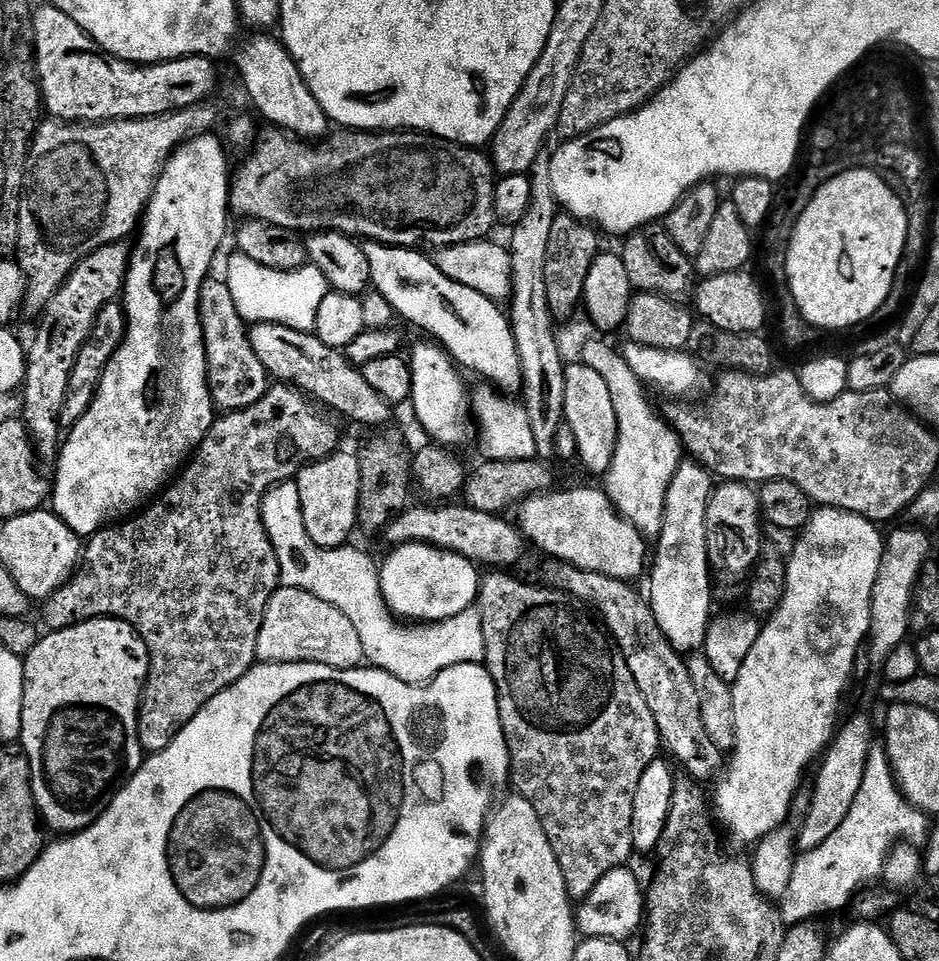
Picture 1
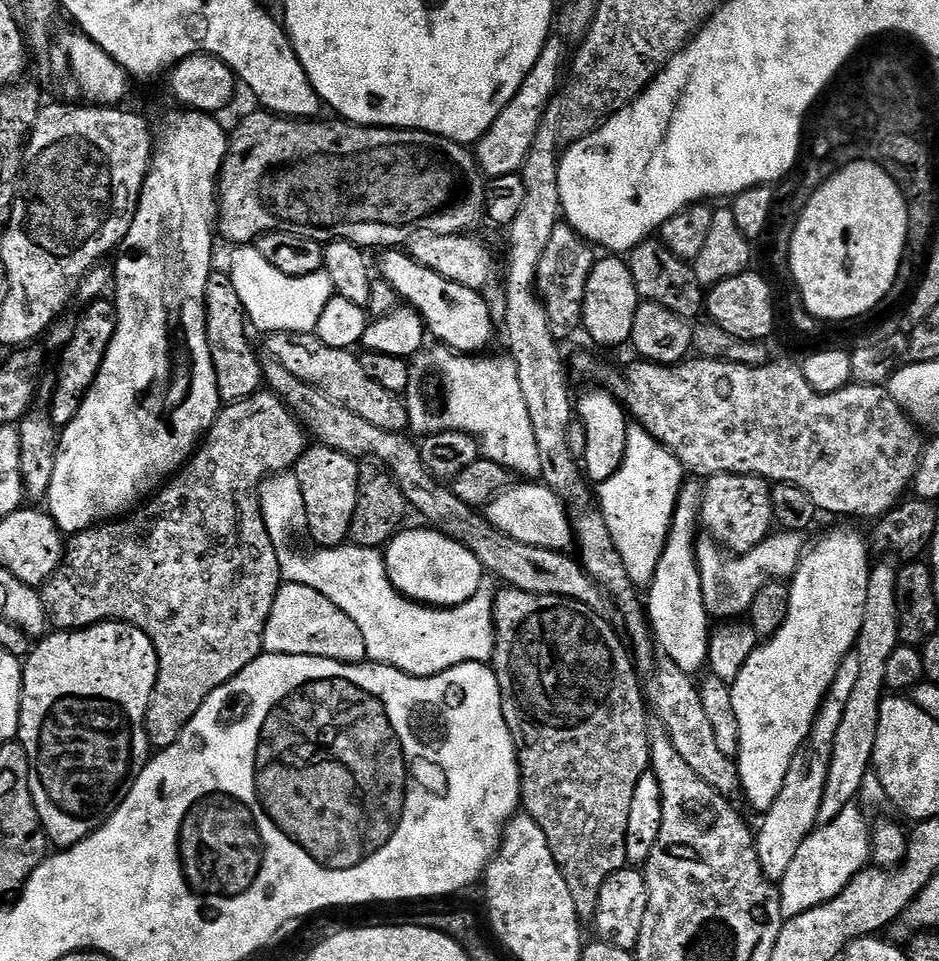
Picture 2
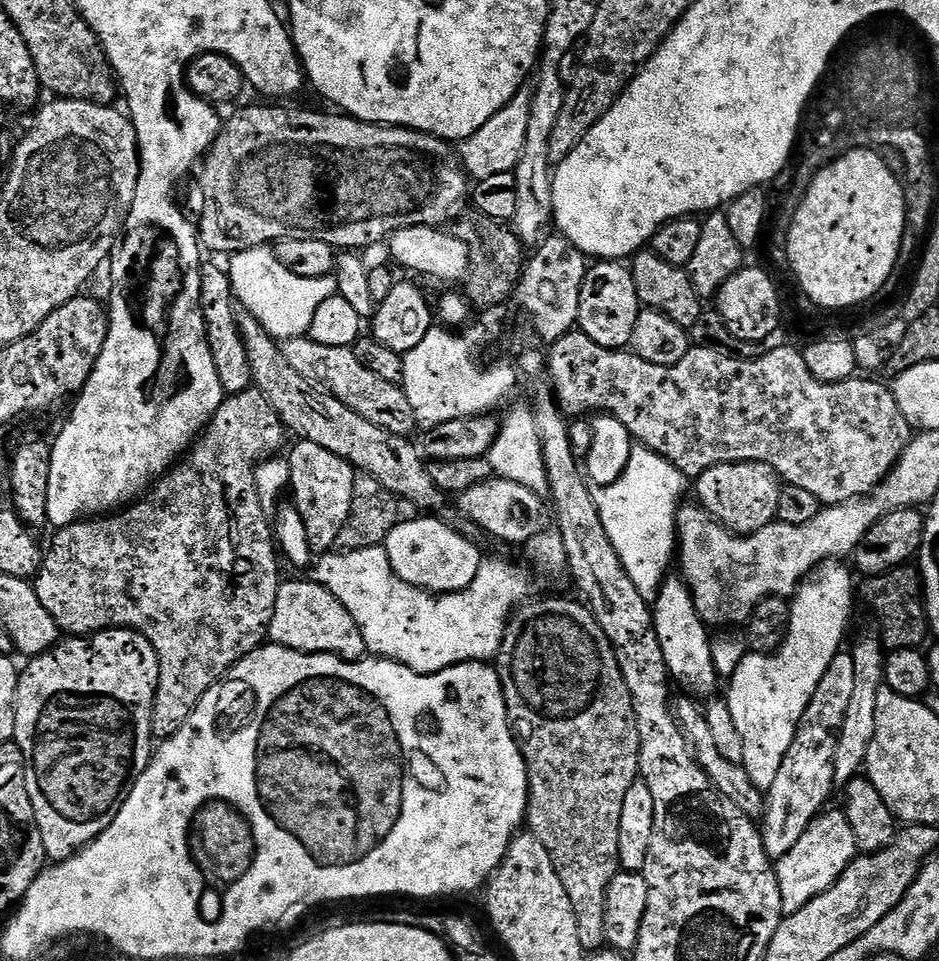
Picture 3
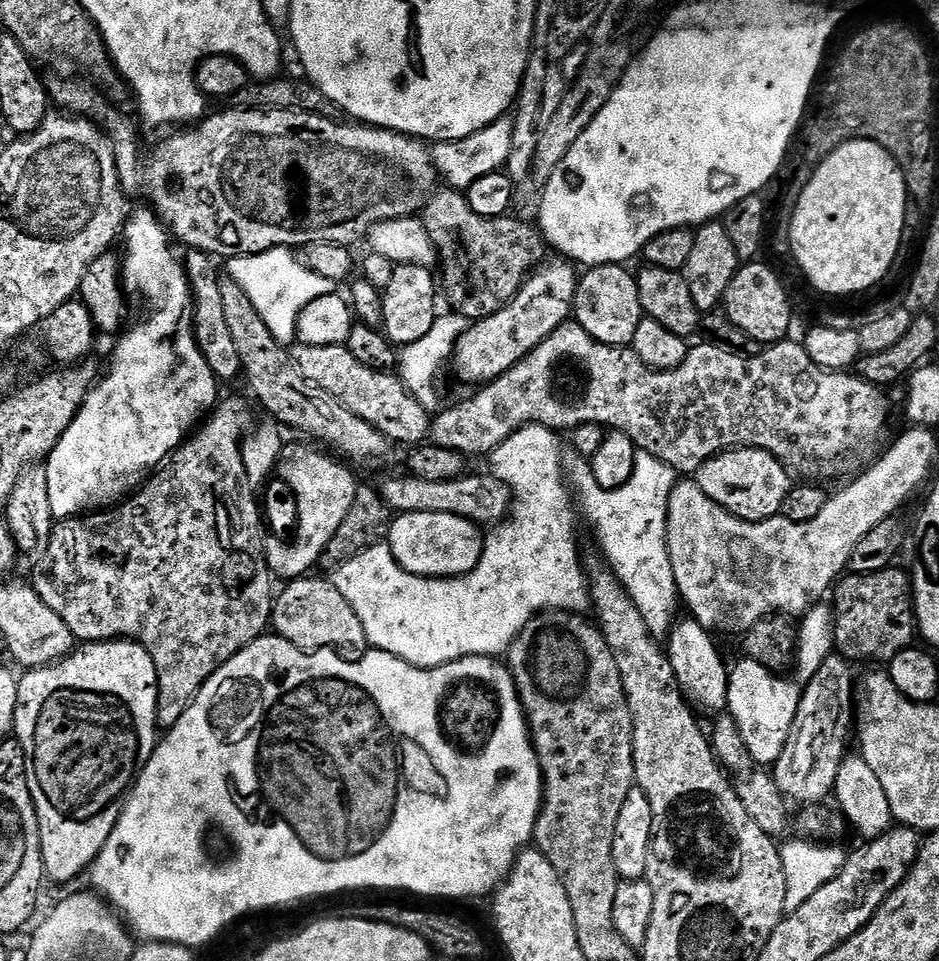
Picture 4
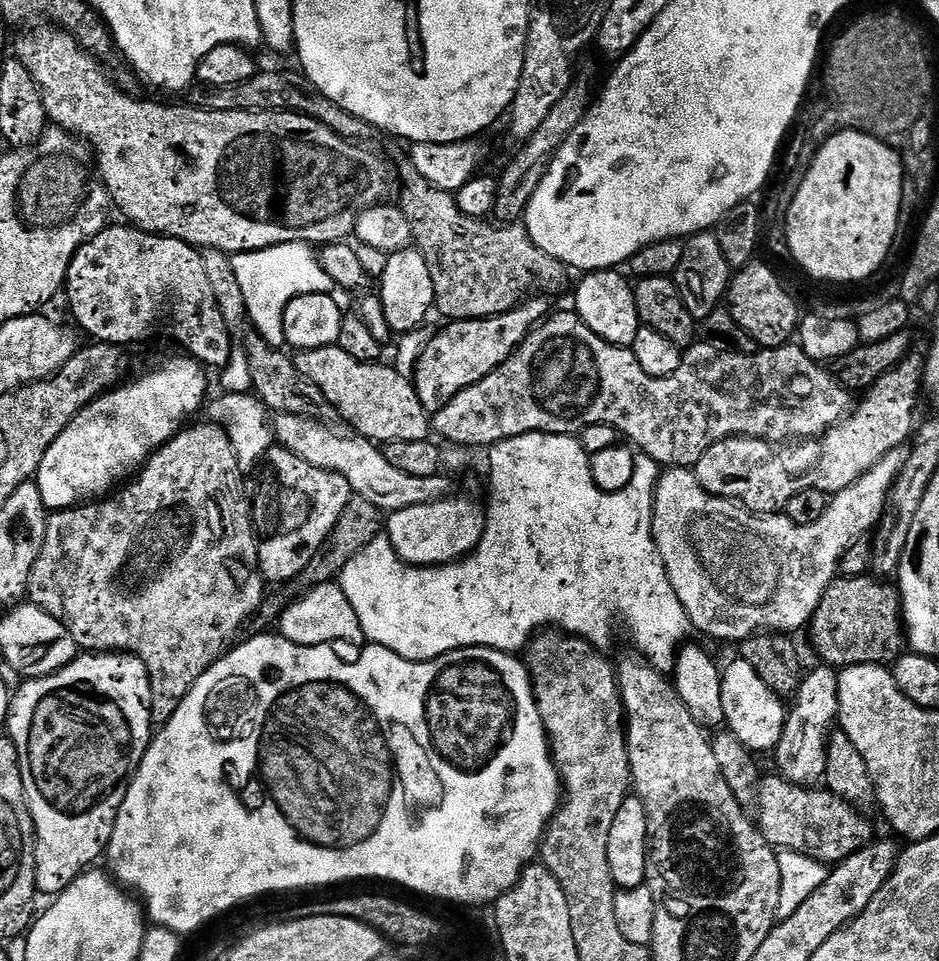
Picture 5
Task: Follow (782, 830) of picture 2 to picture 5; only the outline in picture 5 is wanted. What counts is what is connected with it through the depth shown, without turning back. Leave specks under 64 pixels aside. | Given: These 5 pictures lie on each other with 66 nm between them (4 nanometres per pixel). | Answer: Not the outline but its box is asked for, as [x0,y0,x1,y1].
[774,664,838,786]

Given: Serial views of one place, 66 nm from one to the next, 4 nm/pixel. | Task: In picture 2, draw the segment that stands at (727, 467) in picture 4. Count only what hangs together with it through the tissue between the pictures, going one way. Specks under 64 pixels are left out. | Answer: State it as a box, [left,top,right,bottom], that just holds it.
[699,474,773,554]

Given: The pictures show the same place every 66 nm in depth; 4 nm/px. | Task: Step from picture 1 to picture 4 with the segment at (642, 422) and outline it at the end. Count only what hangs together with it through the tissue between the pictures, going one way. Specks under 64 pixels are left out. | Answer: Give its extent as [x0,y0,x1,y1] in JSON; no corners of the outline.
[580,451,678,638]

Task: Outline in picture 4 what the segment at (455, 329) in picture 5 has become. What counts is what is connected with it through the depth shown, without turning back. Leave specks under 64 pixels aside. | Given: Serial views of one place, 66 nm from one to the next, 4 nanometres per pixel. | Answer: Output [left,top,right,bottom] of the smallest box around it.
[454,254,577,386]

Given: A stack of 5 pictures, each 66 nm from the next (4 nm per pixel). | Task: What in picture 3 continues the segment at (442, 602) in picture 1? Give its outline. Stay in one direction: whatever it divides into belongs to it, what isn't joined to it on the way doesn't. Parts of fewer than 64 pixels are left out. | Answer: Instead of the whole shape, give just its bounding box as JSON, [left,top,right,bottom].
[382,514,481,594]

